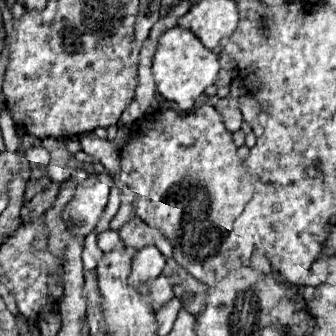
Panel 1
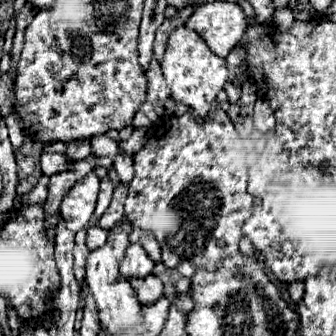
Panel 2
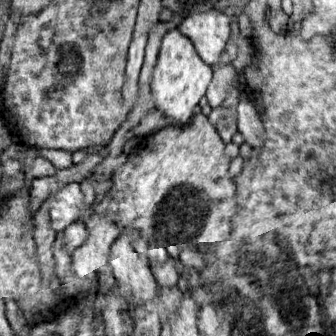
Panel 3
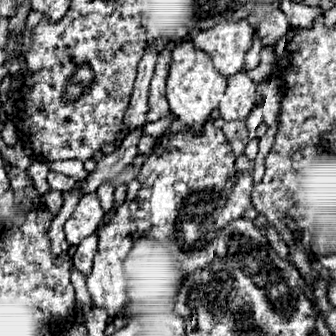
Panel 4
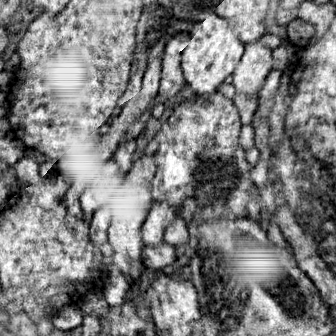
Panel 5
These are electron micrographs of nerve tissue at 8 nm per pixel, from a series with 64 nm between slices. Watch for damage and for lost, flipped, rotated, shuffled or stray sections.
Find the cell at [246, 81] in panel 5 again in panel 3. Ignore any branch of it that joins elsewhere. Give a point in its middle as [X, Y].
[225, 78]

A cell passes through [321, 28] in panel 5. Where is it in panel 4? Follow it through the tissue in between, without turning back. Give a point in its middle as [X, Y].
[298, 15]

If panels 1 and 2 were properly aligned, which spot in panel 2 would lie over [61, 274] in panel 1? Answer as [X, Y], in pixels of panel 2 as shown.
[54, 270]

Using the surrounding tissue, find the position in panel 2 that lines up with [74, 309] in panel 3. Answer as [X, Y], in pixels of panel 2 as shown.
[59, 321]

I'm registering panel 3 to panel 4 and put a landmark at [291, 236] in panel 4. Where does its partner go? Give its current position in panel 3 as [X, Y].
[313, 247]

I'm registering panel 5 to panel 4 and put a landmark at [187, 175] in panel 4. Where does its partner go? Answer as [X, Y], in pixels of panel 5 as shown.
[195, 143]

